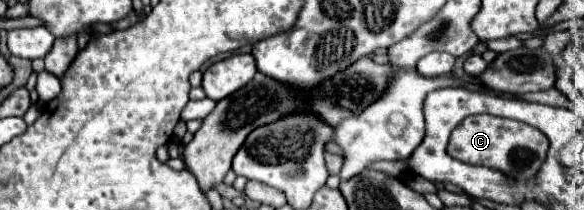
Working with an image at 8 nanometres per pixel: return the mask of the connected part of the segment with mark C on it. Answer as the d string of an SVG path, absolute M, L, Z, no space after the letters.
M469 115L453 129L447 145L447 153L463 163L483 165L501 171L503 175L509 175L511 179L529 181L535 179L537 171L541 169L547 157L547 147L549 147L547 137L527 123L493 117L493 115Z

